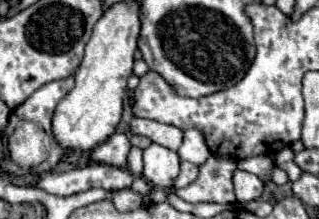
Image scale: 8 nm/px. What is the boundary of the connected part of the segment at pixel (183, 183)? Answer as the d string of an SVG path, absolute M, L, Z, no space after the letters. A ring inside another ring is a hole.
M183 161L181 163L181 173L179 173L177 181L175 181L175 189L187 187L189 183L193 183L197 179L197 175L199 175L199 167L193 165L193 163L189 163L189 161Z

